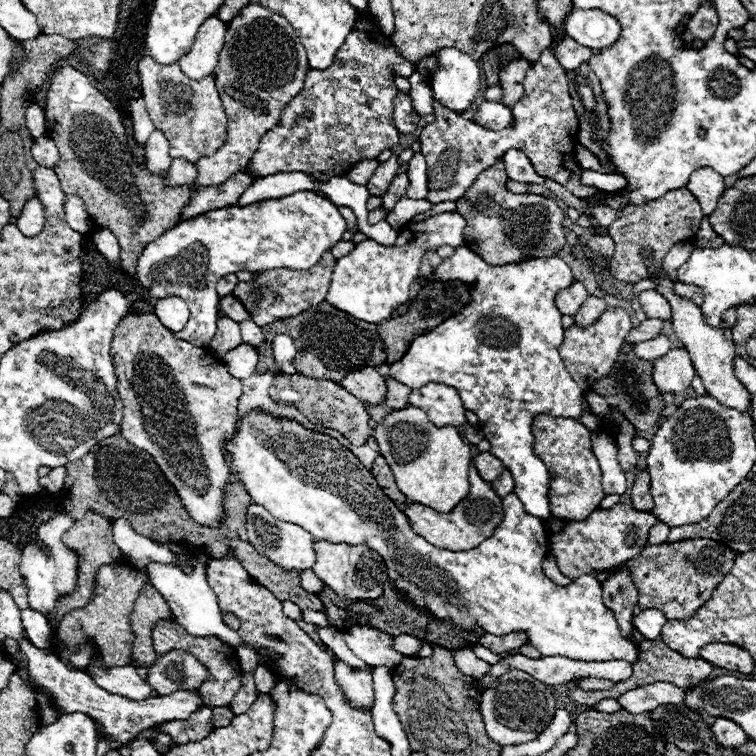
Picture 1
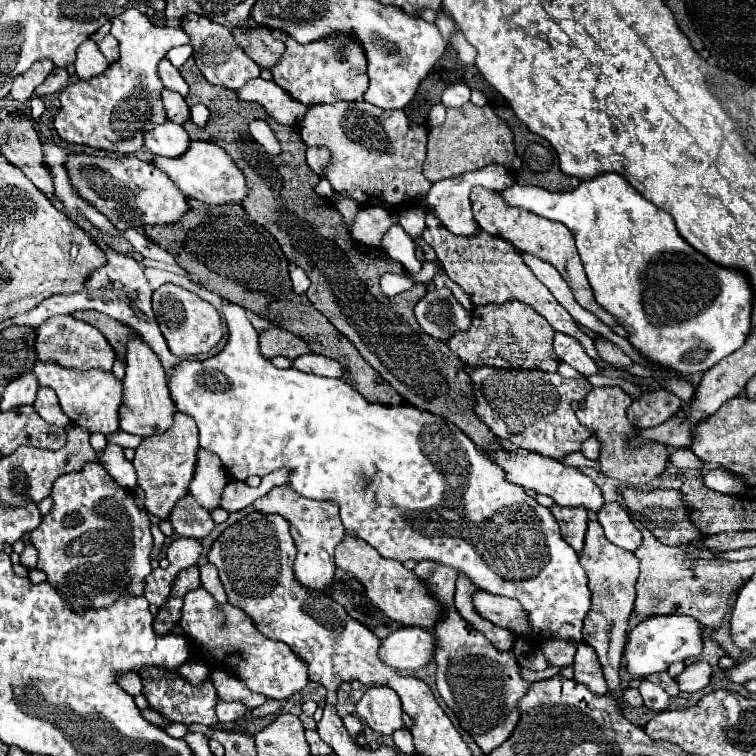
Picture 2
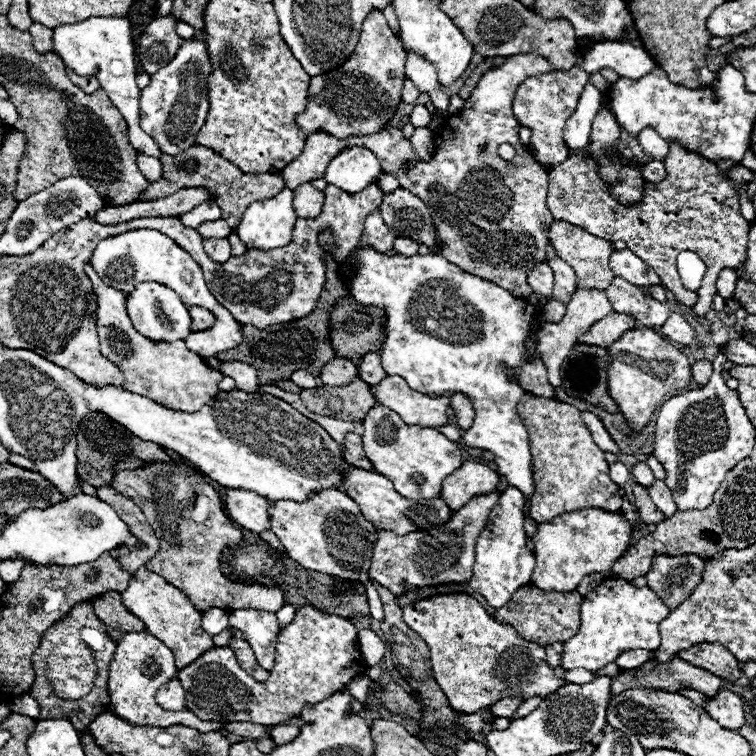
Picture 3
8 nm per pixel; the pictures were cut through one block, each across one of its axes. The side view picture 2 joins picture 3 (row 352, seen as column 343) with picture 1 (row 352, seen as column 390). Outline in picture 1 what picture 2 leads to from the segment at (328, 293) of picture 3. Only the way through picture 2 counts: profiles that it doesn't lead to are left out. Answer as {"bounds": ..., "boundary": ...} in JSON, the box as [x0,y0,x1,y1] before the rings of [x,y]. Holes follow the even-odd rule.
{"bounds":[256,302,386,382],"boundary":[[[320,302],[318,306],[312,306],[294,318],[284,318],[274,324],[268,324],[262,328],[262,332],[266,336],[266,342],[262,346],[258,346],[260,360],[264,360],[264,362],[258,362],[258,366],[256,366],[258,372],[260,370],[276,372],[274,358],[272,358],[272,338],[276,338],[278,334],[288,334],[294,340],[296,358],[292,364],[296,366],[296,370],[300,374],[316,378],[316,380],[324,378],[324,380],[340,382],[350,372],[358,372],[366,366],[376,368],[386,362],[384,344],[382,344],[382,338],[378,336],[376,324],[358,320],[342,310],[332,308],[326,302]]]}

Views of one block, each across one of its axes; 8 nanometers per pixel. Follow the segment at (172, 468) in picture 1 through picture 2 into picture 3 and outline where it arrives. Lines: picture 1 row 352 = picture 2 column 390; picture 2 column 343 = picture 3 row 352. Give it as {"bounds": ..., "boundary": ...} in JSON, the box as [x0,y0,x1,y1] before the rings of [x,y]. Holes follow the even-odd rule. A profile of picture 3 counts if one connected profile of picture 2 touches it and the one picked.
{"bounds":[84,266,224,412],"boundary":[[[90,266],[84,268],[98,300],[96,332],[100,340],[100,352],[102,356],[106,356],[108,360],[112,360],[124,370],[126,390],[134,394],[142,394],[166,408],[182,410],[182,412],[196,412],[200,406],[204,406],[208,400],[212,400],[218,394],[218,382],[222,380],[224,374],[212,372],[202,356],[186,348],[184,340],[176,340],[174,344],[154,344],[146,340],[142,334],[138,334],[126,314],[124,292],[106,286]]]}

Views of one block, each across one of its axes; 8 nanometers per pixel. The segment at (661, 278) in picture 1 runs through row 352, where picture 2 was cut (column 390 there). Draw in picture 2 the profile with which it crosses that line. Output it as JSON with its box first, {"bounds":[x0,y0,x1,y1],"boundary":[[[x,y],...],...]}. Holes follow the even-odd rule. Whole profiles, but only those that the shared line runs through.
{"bounds":[356,686,404,734],"boundary":[[[370,686],[356,702],[356,714],[368,728],[380,734],[392,734],[394,730],[404,728],[400,698],[388,686]]]}

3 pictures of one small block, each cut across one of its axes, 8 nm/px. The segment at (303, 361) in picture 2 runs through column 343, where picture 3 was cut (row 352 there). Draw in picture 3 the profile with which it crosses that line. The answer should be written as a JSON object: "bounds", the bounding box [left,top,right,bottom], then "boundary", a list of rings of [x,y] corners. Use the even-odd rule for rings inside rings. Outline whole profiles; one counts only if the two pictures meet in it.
{"bounds":[358,352,386,386],"boundary":[[[368,352],[362,356],[362,362],[358,366],[358,376],[362,376],[362,380],[366,380],[366,384],[374,386],[382,380],[382,376],[386,376],[382,364],[380,364],[380,356],[378,352]]]}

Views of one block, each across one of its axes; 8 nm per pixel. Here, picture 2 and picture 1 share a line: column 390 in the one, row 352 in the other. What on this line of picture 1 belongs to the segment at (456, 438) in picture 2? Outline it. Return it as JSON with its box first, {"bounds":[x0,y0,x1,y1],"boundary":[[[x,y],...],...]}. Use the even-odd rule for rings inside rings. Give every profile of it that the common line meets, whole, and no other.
{"bounds":[390,246,584,520],"boundary":[[[462,246],[456,248],[456,252],[444,260],[438,270],[430,278],[418,278],[412,286],[408,302],[398,306],[394,310],[394,316],[406,313],[418,296],[416,286],[424,286],[432,280],[462,280],[468,284],[476,284],[472,290],[472,302],[456,316],[448,318],[444,324],[434,328],[432,332],[418,336],[414,344],[410,344],[406,356],[390,366],[390,376],[398,380],[400,384],[406,384],[410,388],[420,388],[428,382],[438,384],[450,384],[454,386],[466,410],[476,412],[478,416],[478,428],[482,430],[484,438],[490,442],[490,452],[498,456],[504,466],[512,472],[514,478],[514,494],[522,500],[526,512],[532,516],[538,516],[542,520],[550,518],[550,474],[546,464],[534,456],[534,436],[532,436],[532,424],[538,414],[550,414],[550,416],[564,416],[564,418],[580,418],[584,400],[582,390],[576,386],[576,382],[570,378],[562,358],[560,358],[560,344],[564,338],[562,328],[562,314],[556,308],[556,294],[564,288],[568,288],[574,282],[574,276],[564,260],[558,256],[554,258],[538,258],[524,264],[508,264],[508,266],[490,266],[482,258],[478,258],[470,248]]]}

